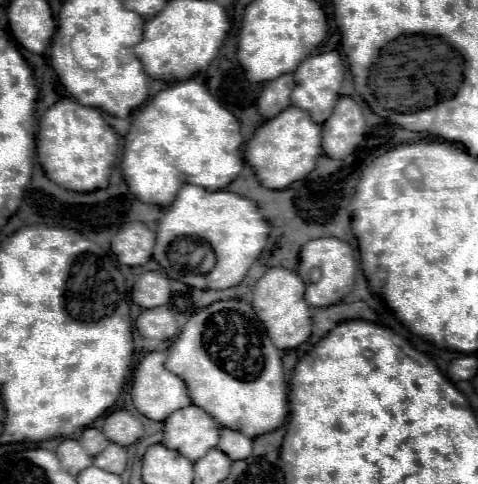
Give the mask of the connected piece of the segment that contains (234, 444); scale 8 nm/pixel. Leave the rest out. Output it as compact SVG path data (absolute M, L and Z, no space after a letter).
M221 426L219 428L221 438L219 438L219 450L223 450L231 460L243 460L251 456L251 438L247 438L243 432L239 430L231 430Z

